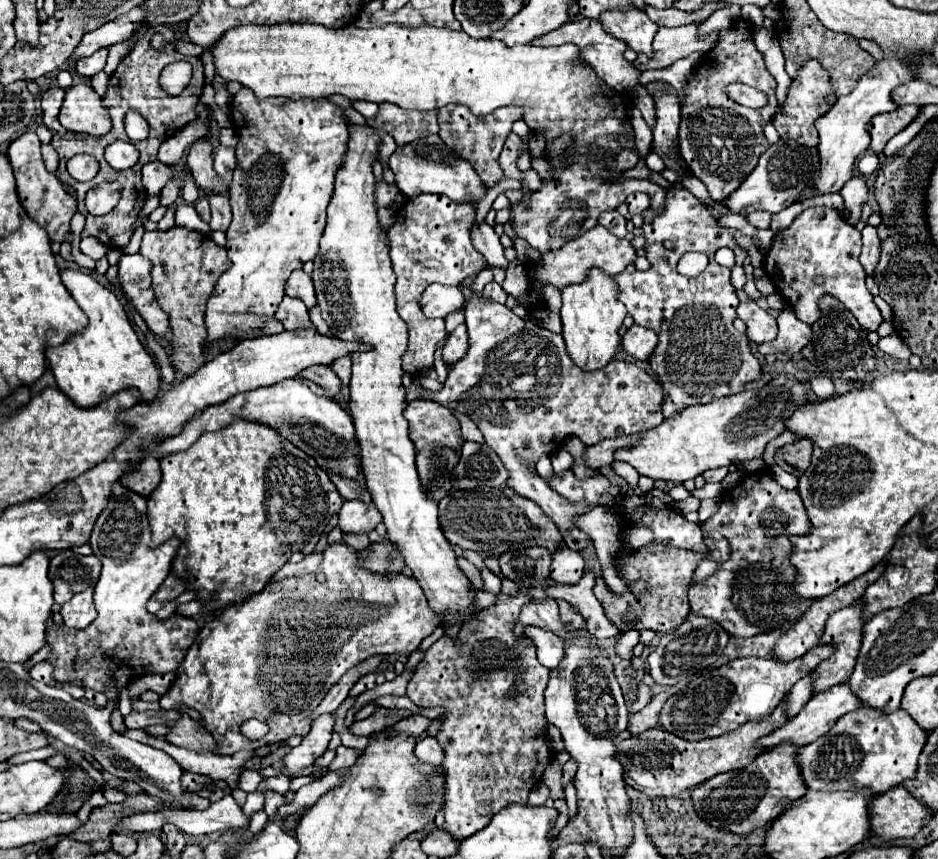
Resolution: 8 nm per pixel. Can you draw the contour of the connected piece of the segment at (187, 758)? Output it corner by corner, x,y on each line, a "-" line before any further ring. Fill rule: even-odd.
127,729
123,735
133,740
153,745
153,748
165,751
185,769
201,775
209,775
213,781
225,781
231,789
237,787
239,779
239,769
249,761
255,751
239,751
235,755
215,755
215,753
193,753
180,747
175,747
167,741
157,737
149,736
143,730

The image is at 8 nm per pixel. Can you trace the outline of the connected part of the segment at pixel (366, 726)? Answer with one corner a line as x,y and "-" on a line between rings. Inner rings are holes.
380,707
368,718
362,721
355,721
349,728
349,731
358,736
370,736
385,728
393,726
403,718
415,714
419,714
419,712
412,712
406,709
386,709

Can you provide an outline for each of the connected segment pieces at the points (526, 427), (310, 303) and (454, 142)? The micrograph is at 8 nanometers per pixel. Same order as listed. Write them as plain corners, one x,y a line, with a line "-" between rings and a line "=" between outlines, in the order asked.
473,293
465,307
467,331
469,331
469,349
467,355
449,369
449,377
441,391
429,391
427,399
435,399
445,407
451,407
467,415
483,433
485,443
499,455
503,465
509,469
509,481
505,481
515,493
537,503
543,513
561,529
561,535
569,549
583,549
591,541
573,525
573,515
587,513
591,507
579,507
553,489
535,473
535,463
561,447
567,437
579,437
585,445
595,445
609,437
621,437
635,431
653,429
663,421
661,403
663,387
661,383
641,369
637,363
627,363
613,359
597,371
583,371
573,363
565,351
561,335
555,335
543,327
533,325
529,319
517,317
511,309
501,303
493,303
483,295
=
293,271
291,273
289,281
285,283
285,295
301,299
309,309
317,305
313,281
311,281
311,277
305,271
=
445,105
439,111
439,137
453,151
457,151
463,159
467,159
475,167
477,175
481,177
481,181
485,185
495,187
505,177
503,169
499,167
499,153
505,145
505,139
511,133
513,121
517,121
517,119
521,119
521,109
519,107
503,107
503,109
497,109
491,115
477,117
463,105

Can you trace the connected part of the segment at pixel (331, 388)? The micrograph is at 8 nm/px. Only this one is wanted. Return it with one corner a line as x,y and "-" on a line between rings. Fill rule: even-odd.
311,365
309,369
303,371
303,377
307,377
309,381
321,385
321,387
327,391
329,397
335,397
337,393
341,393
343,383
341,383
341,379
333,373
333,369
327,367
327,365

